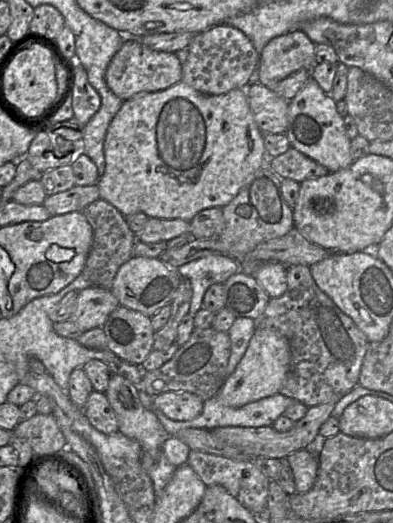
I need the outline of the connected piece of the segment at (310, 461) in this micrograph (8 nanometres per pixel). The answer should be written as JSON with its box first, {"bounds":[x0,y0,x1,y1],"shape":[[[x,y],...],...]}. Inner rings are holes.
{"bounds":[286,449,317,493],"shape":[[[300,449],[289,454],[286,459],[293,471],[296,493],[308,492],[317,478],[317,455],[311,449]]]}

